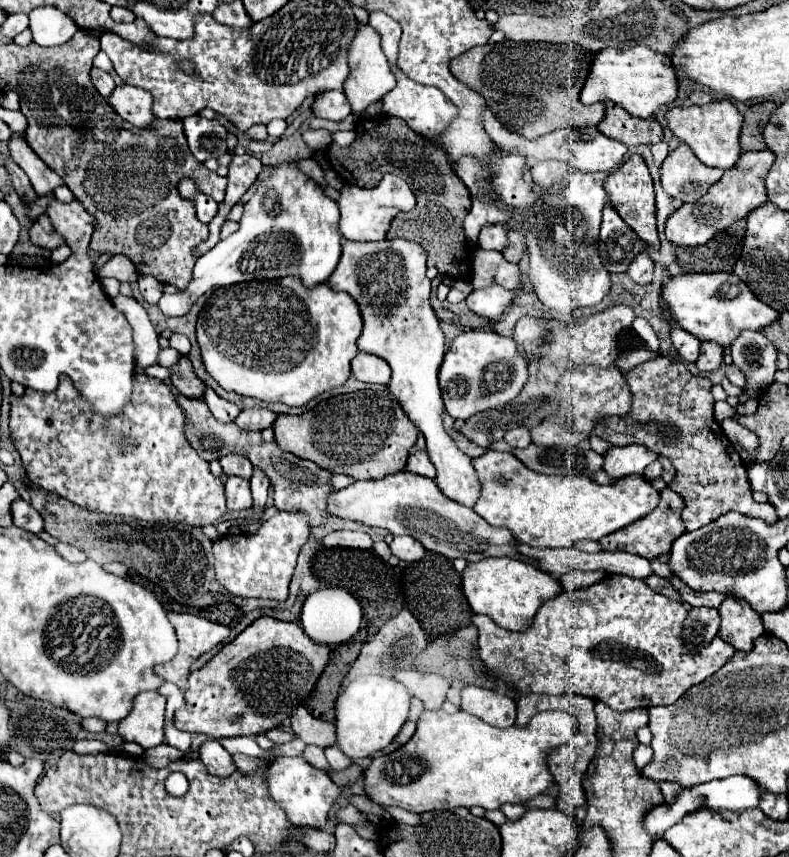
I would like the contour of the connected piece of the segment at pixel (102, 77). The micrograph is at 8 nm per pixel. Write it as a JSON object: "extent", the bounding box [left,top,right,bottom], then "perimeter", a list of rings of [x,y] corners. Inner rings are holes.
{"extent":[91,67,115,99],"perimeter":[[[97,67],[91,69],[91,81],[93,81],[95,89],[101,93],[101,97],[105,97],[105,99],[107,99],[107,97],[111,95],[111,91],[115,89],[115,81],[113,81],[113,77],[111,77],[109,73],[97,69]]]}

